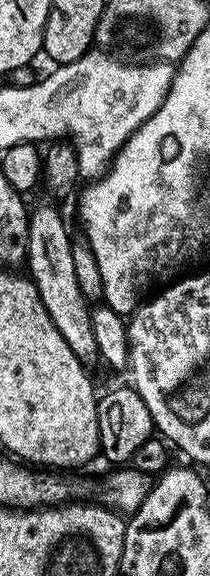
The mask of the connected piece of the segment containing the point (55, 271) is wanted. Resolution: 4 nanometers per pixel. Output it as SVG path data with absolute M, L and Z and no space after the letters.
M56 204L41 205L29 215L27 231L27 262L28 276L33 278L39 291L39 299L43 299L43 307L47 307L47 315L51 315L51 323L55 323L59 335L67 339L67 347L75 351L75 355L86 363L96 362L97 344L93 330L93 315L83 291L79 291L79 283L75 283L75 259L71 259L74 238L69 237L69 229L56 209Z

